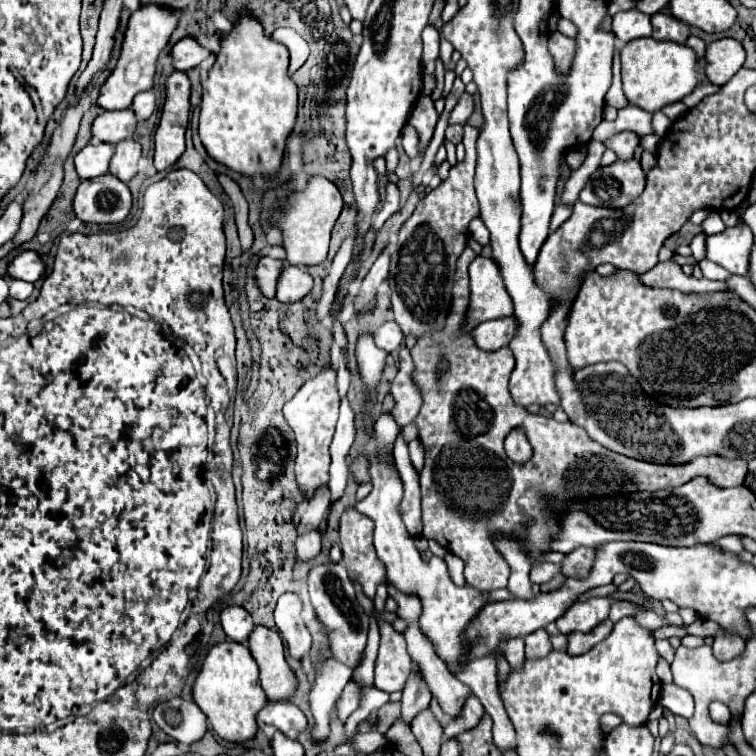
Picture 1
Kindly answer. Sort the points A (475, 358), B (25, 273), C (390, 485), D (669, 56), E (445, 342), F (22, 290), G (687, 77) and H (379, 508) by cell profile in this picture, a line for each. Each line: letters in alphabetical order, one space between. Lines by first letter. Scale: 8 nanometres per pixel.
A E
B
C H
D G
F

